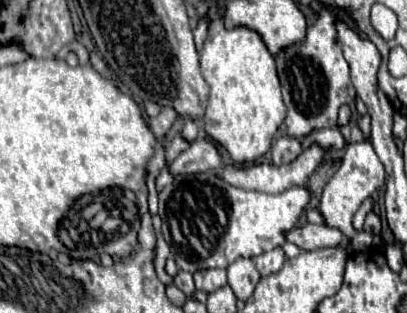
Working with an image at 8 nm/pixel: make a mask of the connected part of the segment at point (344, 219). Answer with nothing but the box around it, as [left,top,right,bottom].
[319,139,385,252]

